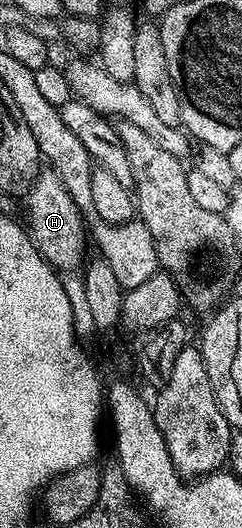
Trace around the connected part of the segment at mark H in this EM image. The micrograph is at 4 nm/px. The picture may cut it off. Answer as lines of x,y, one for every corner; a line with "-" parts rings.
42,169
37,173
37,179
30,189
27,202
29,202
29,223
27,230
33,238
37,252
47,260
58,272
73,271
86,262
85,239
87,243
87,227
83,222
80,209
71,201
71,193
59,181
59,177
52,169

